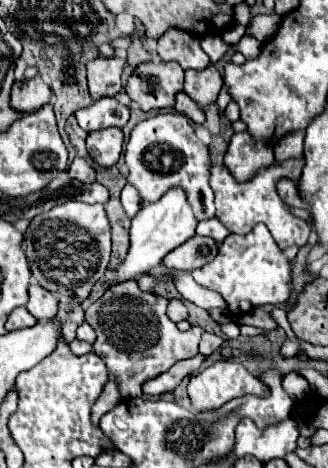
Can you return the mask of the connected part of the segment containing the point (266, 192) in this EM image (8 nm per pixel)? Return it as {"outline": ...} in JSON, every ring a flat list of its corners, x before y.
{"outline":[[304,159,274,161,270,167,258,169,256,175,250,181,240,183,232,177,232,173,228,171,228,167,224,163,212,161,212,165,210,165,210,187,216,195,216,199,214,199,216,219,220,223,224,223,232,233,238,233,238,235,246,235,246,233,252,231,252,227,256,223,264,223,280,249,286,249,290,245,298,245,298,247,306,245,308,235,310,235,310,225,306,221,298,219,296,215,292,215,288,211,288,207,284,205,284,201,280,199,278,191,276,191,276,183,280,179,290,179,290,181,296,183,302,175,302,167,304,167]]}

